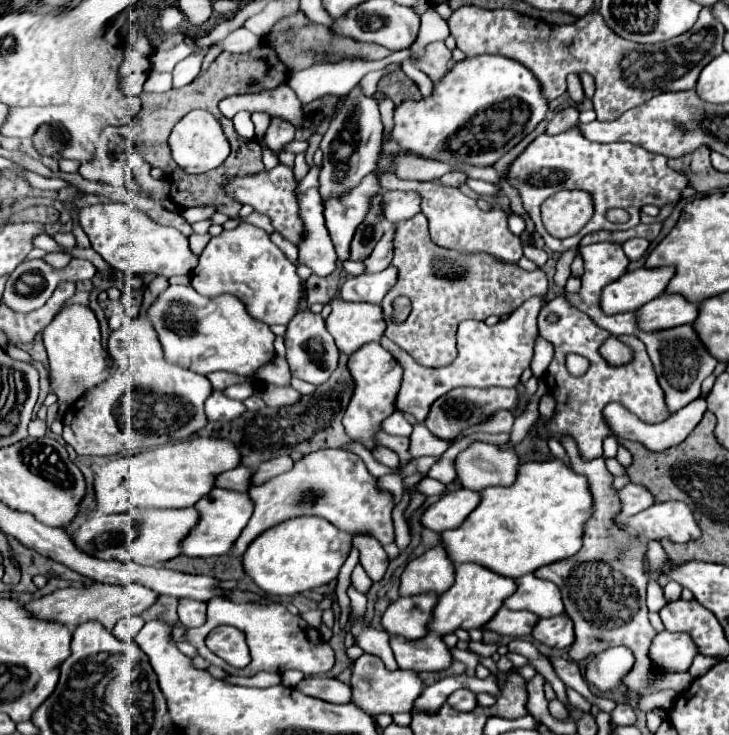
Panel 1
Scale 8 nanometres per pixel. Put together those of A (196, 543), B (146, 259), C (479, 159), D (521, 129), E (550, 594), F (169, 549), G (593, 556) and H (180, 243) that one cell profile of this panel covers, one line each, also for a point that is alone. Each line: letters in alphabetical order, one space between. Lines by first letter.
A
B H
C D
E
F
G

